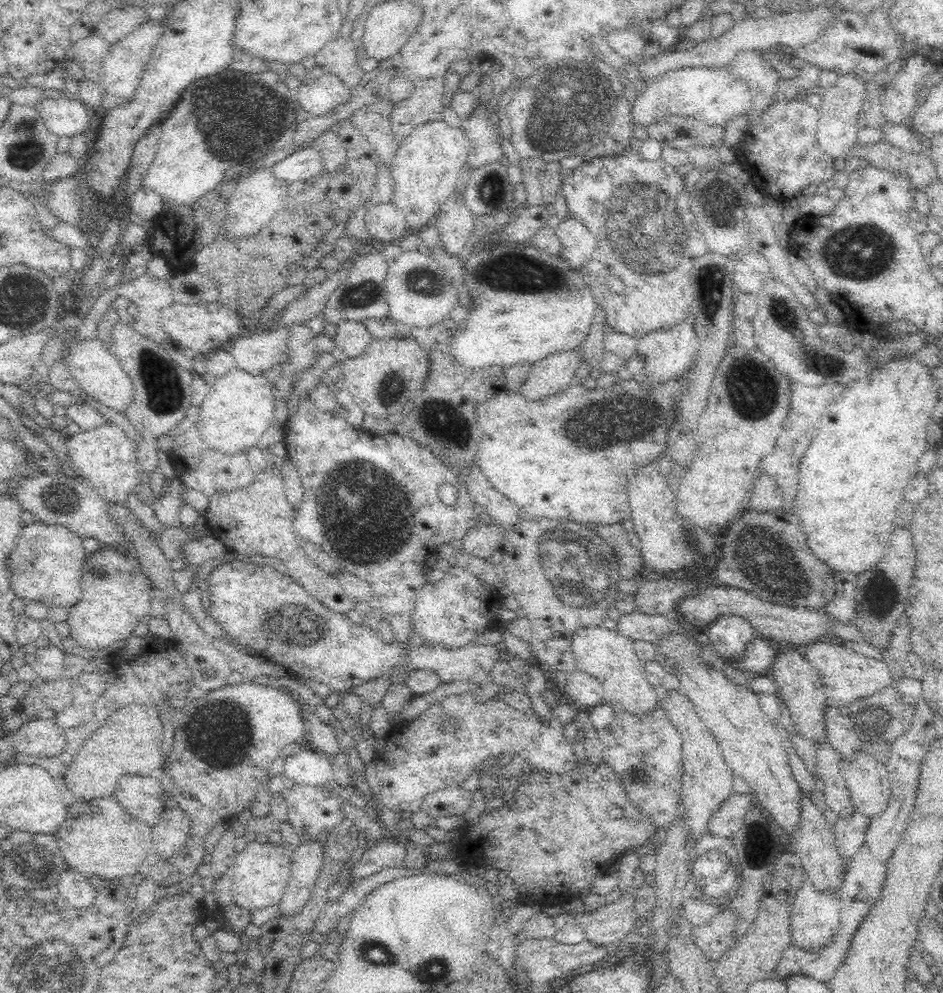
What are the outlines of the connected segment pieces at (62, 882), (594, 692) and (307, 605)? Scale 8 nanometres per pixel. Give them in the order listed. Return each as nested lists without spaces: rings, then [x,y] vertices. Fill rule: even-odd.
[[[70,868],[60,873],[54,890],[61,905],[76,909],[90,908],[94,904],[97,893],[88,877]]]
[[[581,670],[567,674],[562,687],[575,707],[589,709],[606,702],[602,683]]]
[[[228,557],[209,574],[207,583],[210,599],[207,613],[232,640],[254,650],[257,657],[283,666],[300,677],[325,683],[334,693],[390,675],[391,669],[402,664],[413,672],[434,672],[439,684],[468,681],[483,687],[492,683],[490,672],[501,661],[500,647],[483,641],[451,649],[418,639],[384,642],[370,620],[352,623],[344,614],[327,609],[287,573],[271,565],[240,562]]]

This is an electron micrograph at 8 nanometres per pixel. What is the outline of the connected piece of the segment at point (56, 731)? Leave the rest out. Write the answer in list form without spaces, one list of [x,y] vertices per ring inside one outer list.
[[[51,716],[31,718],[10,736],[17,752],[42,757],[58,756],[66,746],[65,731],[57,726]]]

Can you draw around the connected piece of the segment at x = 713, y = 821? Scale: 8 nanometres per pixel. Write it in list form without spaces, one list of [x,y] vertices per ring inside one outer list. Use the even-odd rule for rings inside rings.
[[[734,793],[712,815],[708,823],[709,833],[722,838],[732,838],[740,830],[750,807],[756,805],[753,796]]]

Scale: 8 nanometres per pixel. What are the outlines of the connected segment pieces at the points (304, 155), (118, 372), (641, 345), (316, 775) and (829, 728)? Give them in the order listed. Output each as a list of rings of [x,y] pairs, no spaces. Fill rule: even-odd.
[[[313,146],[300,148],[276,162],[272,167],[272,177],[286,180],[286,182],[298,182],[308,180],[322,171],[322,160],[320,152]]]
[[[97,337],[74,343],[66,351],[65,363],[79,388],[82,388],[88,396],[100,400],[104,406],[124,413],[132,404],[135,394],[131,378],[118,362],[116,355],[113,355]]]
[[[692,316],[683,323],[673,324],[661,331],[646,333],[637,341],[637,349],[632,358],[626,362],[627,372],[636,383],[654,389],[658,383],[671,381],[687,372],[698,348],[698,339],[692,326]]]
[[[313,749],[294,754],[286,752],[282,776],[288,784],[300,783],[308,786],[328,784],[333,781],[332,767],[332,762],[328,761],[326,755]]]
[[[829,705],[824,706],[824,729],[826,741],[841,756],[848,760],[854,760],[856,750],[865,748],[853,730],[853,724],[849,715],[842,715],[840,710]]]

